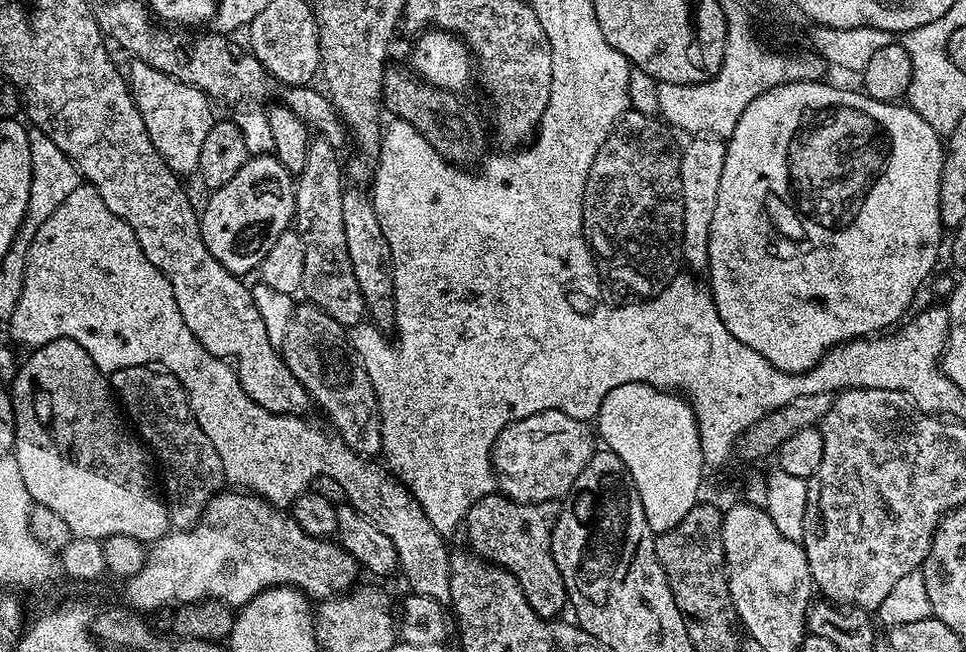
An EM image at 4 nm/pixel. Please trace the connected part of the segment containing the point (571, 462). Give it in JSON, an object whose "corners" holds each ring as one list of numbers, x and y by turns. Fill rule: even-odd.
{"corners":[[557,408,530,414,526,418,515,420,513,424,507,424,492,444,492,466,498,477,499,491,511,500,523,504,537,504,547,500,563,501,570,486,574,486,574,478,578,478,586,462,590,462,594,451,592,436,594,440,593,429,585,421,560,412]]}

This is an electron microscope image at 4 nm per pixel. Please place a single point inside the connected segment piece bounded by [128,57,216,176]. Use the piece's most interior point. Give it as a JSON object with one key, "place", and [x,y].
{"place":[178,117]}

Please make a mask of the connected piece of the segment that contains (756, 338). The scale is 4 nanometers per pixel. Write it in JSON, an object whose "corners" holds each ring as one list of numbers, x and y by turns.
{"corners":[[799,80,793,84,780,84,776,88,766,90,766,94,758,94,758,98,754,98,754,102,750,102,750,106,746,106,746,110,742,111,742,118,739,118,732,135,727,137,726,140,722,178,718,186,718,206,714,206,714,222,710,222,706,275,708,275,709,281,707,280,707,283,710,285,714,306,722,318,726,330,730,330,730,334,734,338,738,338,738,342,750,346,750,350,762,354,762,358,766,358,766,362,770,362,783,372,805,372,810,370,836,345,849,340,864,338,869,334,880,334,893,326,899,325,905,319,904,311,911,306,916,291,923,286,924,279,931,274,932,267,935,266,936,259,940,256,940,232,942,233,940,223,940,179,942,178,946,155,941,133,936,132,934,126,930,126,930,122,926,122,926,118,919,116,913,108,909,108,907,103,875,100,863,90,855,92,852,88,839,88,836,84,828,83,824,80]]}

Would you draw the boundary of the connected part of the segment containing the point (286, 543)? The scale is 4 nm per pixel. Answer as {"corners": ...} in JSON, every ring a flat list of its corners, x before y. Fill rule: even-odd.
{"corners":[[221,490,192,527,169,531,167,536,155,541,148,548,142,570,130,577,123,588,127,607,141,614,149,614,163,604,183,606,206,600,220,600,229,608,239,610,265,588,297,588,316,602,343,596,357,583,356,572,357,562,346,549,331,539,306,534,287,511,243,490]]}

